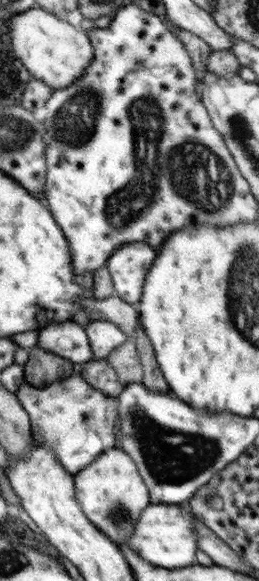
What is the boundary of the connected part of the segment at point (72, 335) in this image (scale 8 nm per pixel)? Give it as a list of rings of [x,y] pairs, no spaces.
[[[72,320],[53,323],[40,330],[36,346],[69,359],[76,367],[94,359],[84,326]]]

